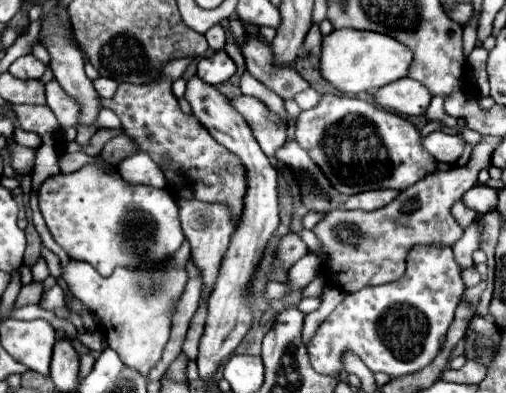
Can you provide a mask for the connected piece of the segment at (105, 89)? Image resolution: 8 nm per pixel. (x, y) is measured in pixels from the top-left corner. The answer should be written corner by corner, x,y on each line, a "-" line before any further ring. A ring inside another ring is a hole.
101,76
93,81
94,87
97,90
101,98
112,98
119,86
118,82
115,82
113,78
107,78
107,76

